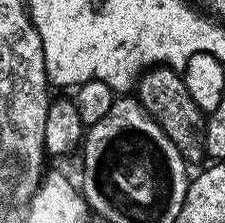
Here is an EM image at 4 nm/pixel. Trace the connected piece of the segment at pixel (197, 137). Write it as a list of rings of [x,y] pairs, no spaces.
[[[166,65],[144,71],[137,84],[137,98],[146,111],[150,111],[151,118],[158,121],[163,132],[173,141],[173,145],[177,145],[177,149],[182,153],[188,164],[195,165],[195,163],[200,162],[199,164],[202,164],[204,162],[202,159],[205,159],[205,132],[208,116],[189,97],[189,89],[185,89],[185,81],[180,72],[174,71],[172,67]]]

